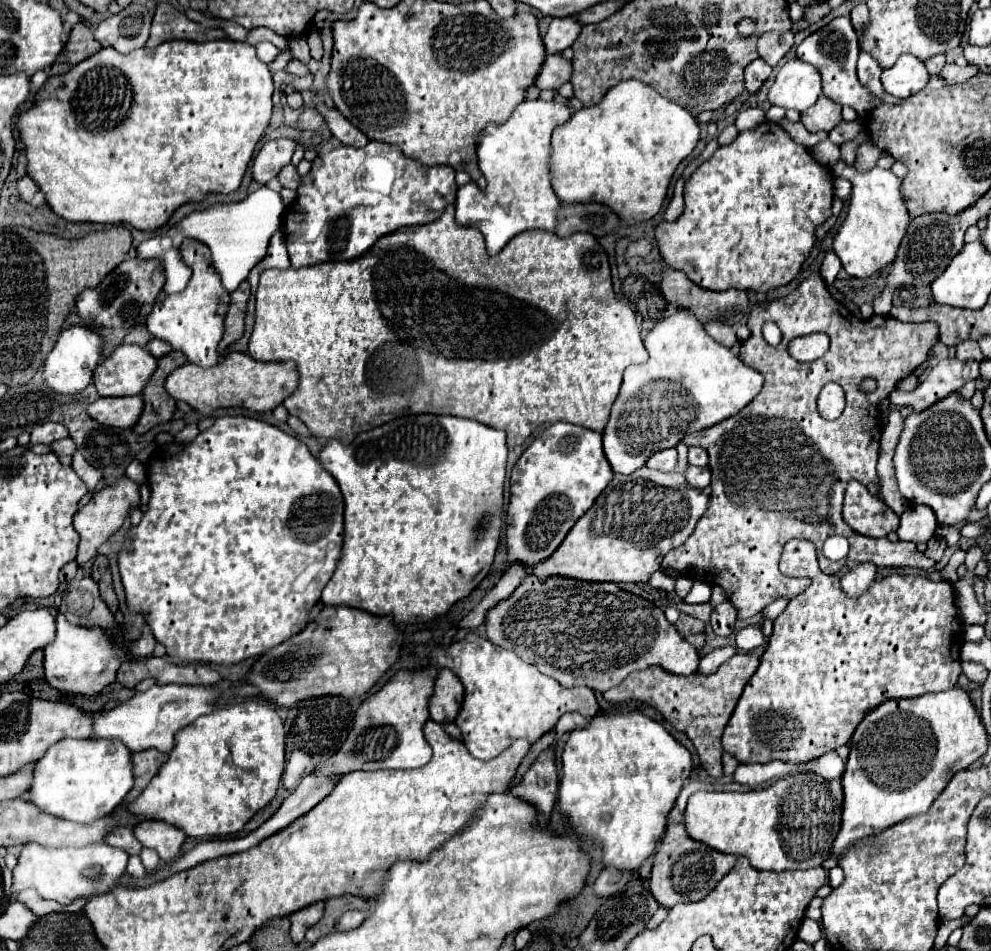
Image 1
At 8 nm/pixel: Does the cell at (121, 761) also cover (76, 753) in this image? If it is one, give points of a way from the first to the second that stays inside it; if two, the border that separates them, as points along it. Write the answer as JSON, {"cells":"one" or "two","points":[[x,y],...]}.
{"cells":"one","points":[[104,768]]}

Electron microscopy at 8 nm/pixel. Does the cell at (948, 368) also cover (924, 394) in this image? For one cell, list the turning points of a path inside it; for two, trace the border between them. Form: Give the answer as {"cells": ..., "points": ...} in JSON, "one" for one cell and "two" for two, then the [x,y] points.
{"cells":"one","points":[[934,379]]}

